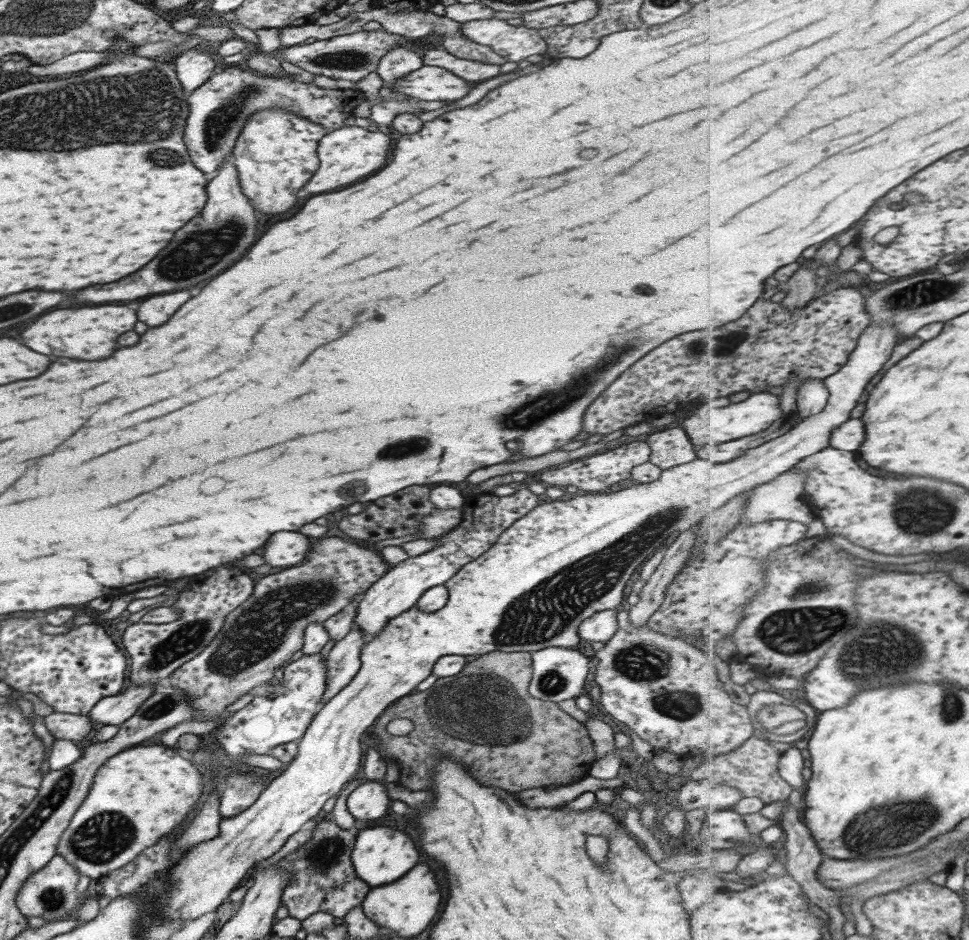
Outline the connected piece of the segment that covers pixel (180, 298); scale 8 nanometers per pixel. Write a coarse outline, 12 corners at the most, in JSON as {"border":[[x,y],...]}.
{"border":[[189,292],[151,296],[137,306],[137,320],[163,324]]}

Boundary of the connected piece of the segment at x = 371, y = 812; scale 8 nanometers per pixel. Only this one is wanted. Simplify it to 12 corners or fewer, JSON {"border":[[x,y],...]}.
{"border":[[380,782],[361,783],[346,798],[354,820],[375,820],[389,798]]}

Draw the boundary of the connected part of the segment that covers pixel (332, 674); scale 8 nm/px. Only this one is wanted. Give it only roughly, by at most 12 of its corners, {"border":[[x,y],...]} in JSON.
{"border":[[352,627],[325,659],[321,706],[355,676],[364,632]]}

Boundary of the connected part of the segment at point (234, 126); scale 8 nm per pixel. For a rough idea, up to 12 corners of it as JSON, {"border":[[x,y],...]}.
{"border":[[220,66],[186,98],[183,142],[207,174],[246,118],[279,107],[333,130],[363,93]]}

